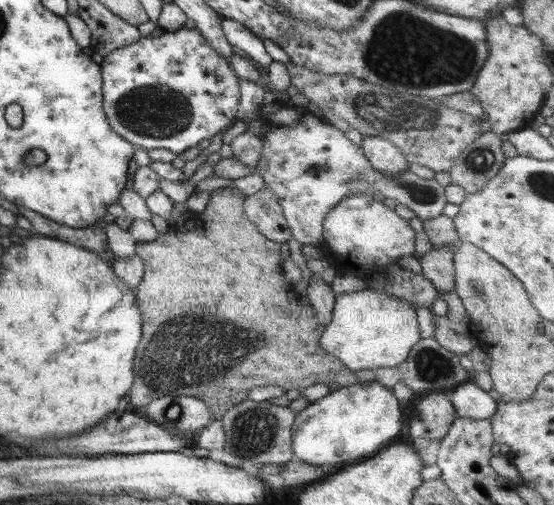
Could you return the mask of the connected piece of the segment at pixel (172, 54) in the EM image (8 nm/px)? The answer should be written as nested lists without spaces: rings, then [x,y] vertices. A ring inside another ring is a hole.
[[[184,26],[178,32],[164,32],[158,37],[142,36],[137,43],[106,55],[101,69],[104,113],[111,128],[136,147],[169,149],[179,155],[204,139],[211,140],[237,119],[241,95],[239,78],[230,69],[229,61],[222,59],[196,28]]]

